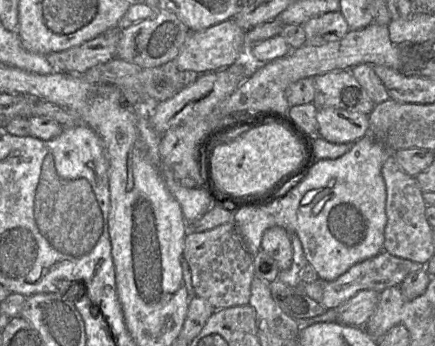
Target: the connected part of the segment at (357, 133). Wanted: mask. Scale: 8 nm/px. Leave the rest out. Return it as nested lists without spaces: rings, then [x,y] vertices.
[[[325,107],[317,111],[317,135],[330,143],[355,143],[368,135],[369,115]]]

